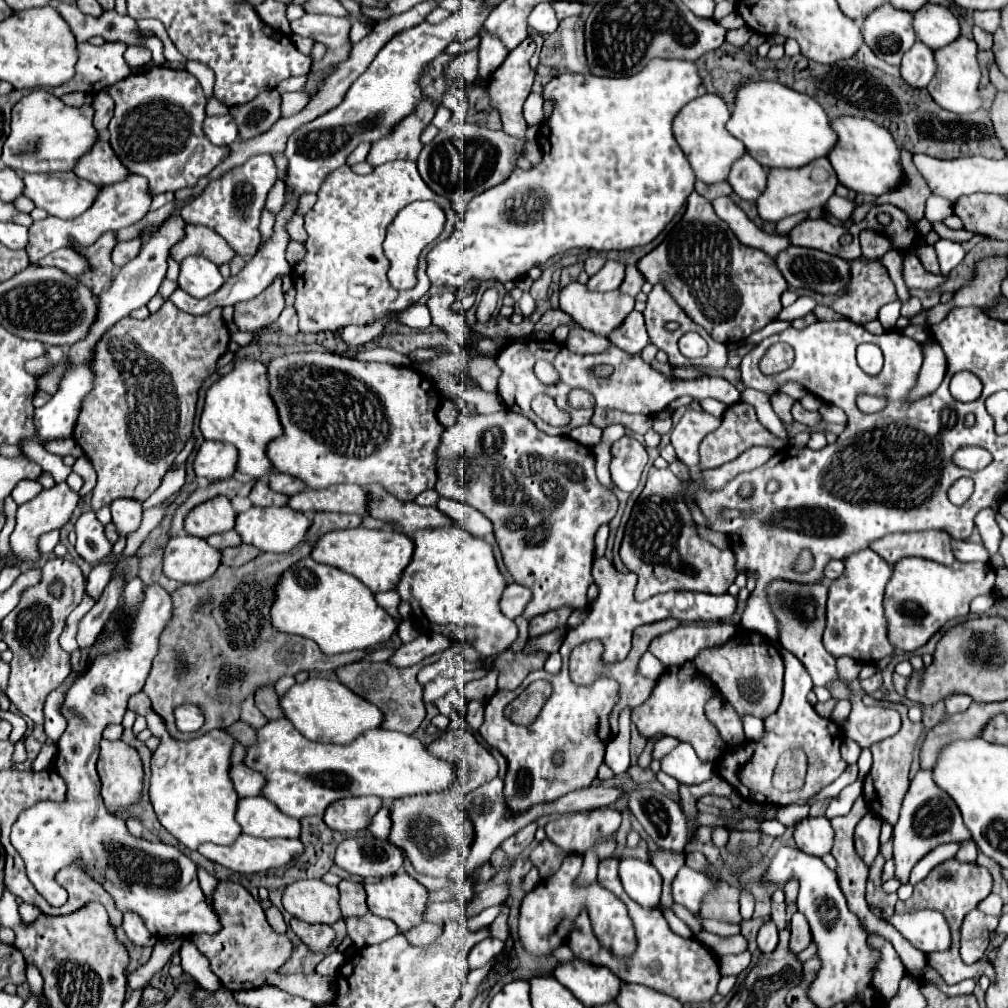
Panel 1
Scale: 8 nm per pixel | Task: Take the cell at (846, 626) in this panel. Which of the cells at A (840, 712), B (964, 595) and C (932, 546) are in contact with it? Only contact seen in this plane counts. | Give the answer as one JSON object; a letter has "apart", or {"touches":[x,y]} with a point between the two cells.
{"A":"apart","B":{"touches":[884,612]},"C":{"touches":[880,556]}}

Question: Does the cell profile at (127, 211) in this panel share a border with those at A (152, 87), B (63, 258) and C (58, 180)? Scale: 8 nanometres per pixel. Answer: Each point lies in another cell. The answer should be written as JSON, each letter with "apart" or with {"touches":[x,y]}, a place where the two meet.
{"A":{"touches":[146,179]},"B":{"touches":[55,251]},"C":{"touches":[78,214]}}

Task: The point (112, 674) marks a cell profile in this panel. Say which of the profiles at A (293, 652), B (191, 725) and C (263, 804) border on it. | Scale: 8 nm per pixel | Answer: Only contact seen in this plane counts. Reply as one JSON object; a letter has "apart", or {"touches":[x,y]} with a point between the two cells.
{"A":{"touches":[158,641]},"B":"apart","C":"apart"}

